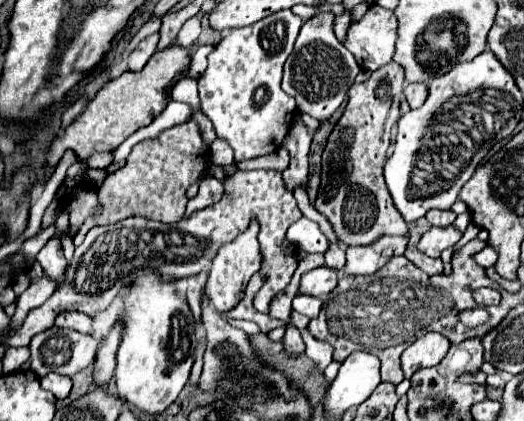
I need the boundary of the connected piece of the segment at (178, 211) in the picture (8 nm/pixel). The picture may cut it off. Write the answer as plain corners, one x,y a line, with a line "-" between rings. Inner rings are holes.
187,121
181,125
175,125
171,129
161,131
153,139
145,139
137,143
127,159
127,165
119,169
117,173
105,177
97,199
101,213
89,217
85,225
79,229
73,239
74,245
81,245
87,231
95,225
109,225
117,223
125,217
141,215
153,221
161,223
177,223
185,215
187,205
187,189
191,183
199,179
203,171
207,171
207,151
209,145
203,141
197,121

